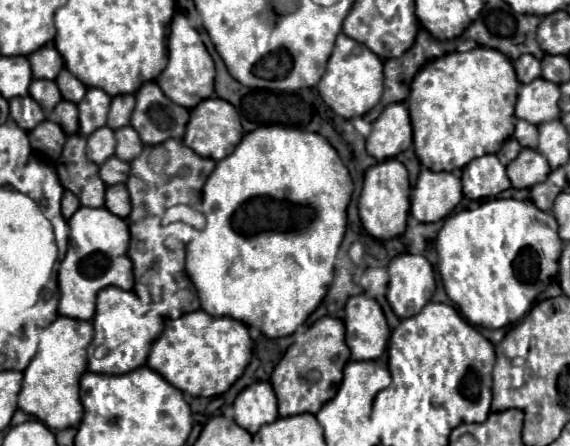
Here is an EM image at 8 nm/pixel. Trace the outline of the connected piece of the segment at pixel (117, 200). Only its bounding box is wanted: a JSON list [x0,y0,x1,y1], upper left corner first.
[104,183,130,219]

